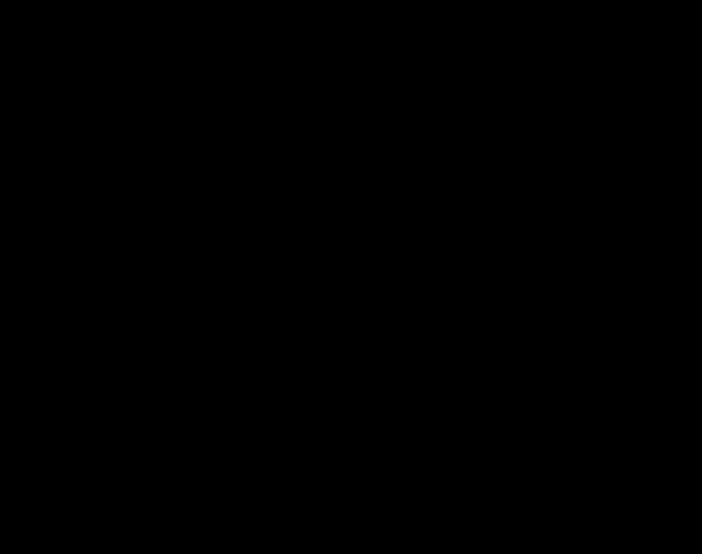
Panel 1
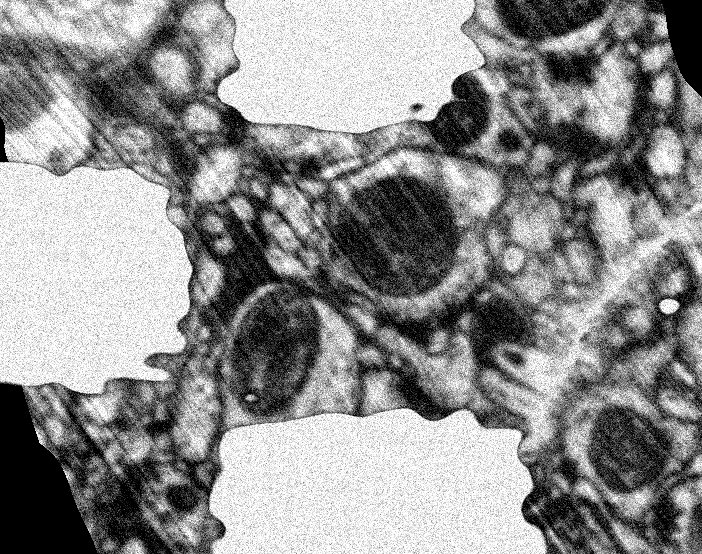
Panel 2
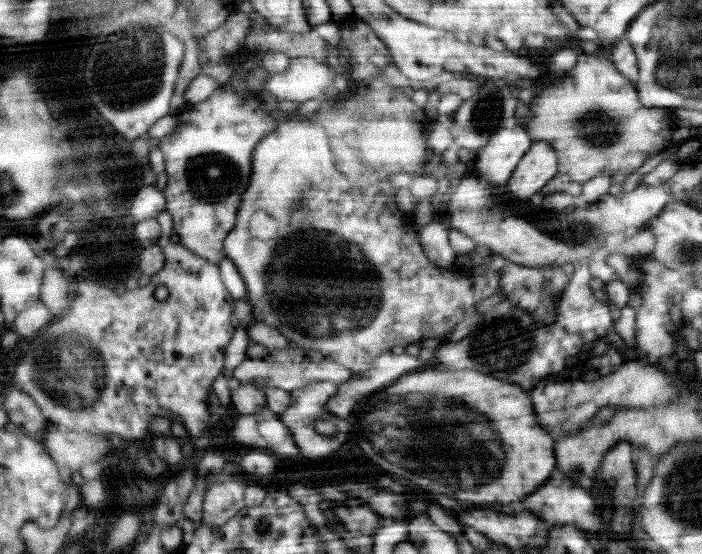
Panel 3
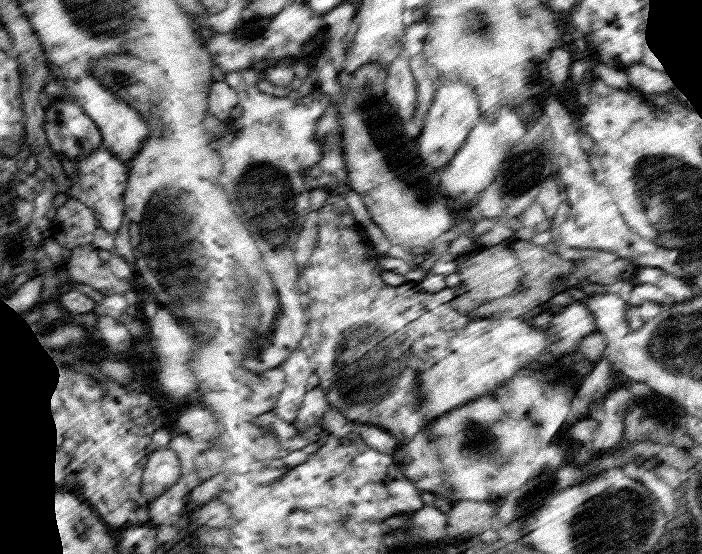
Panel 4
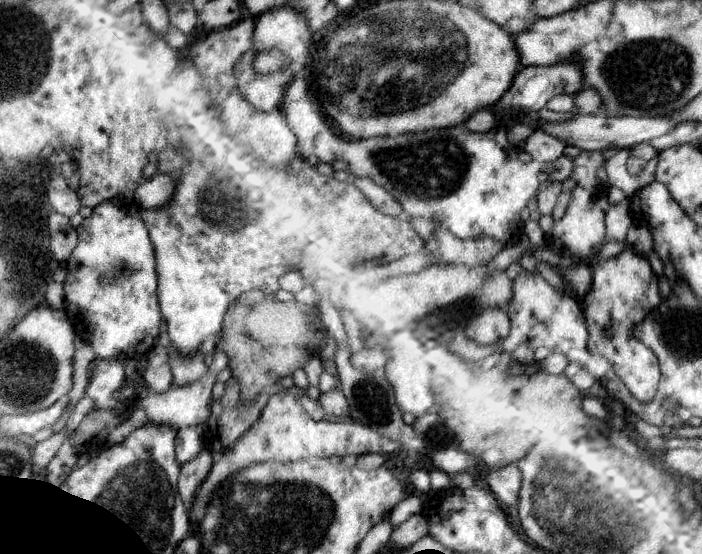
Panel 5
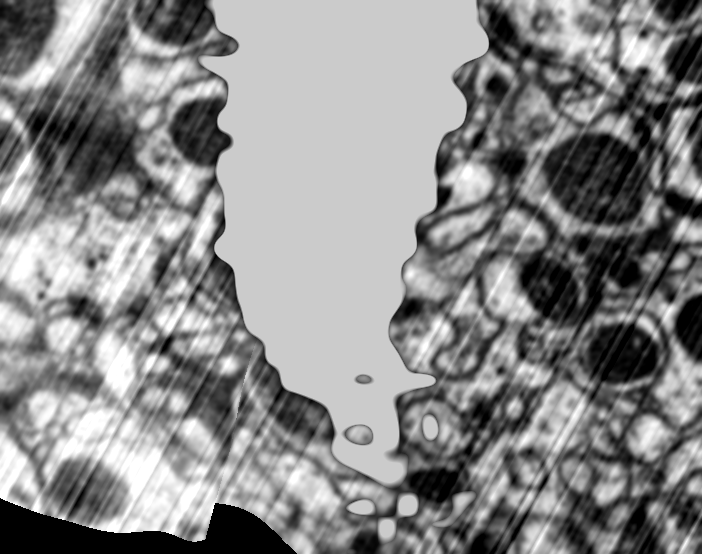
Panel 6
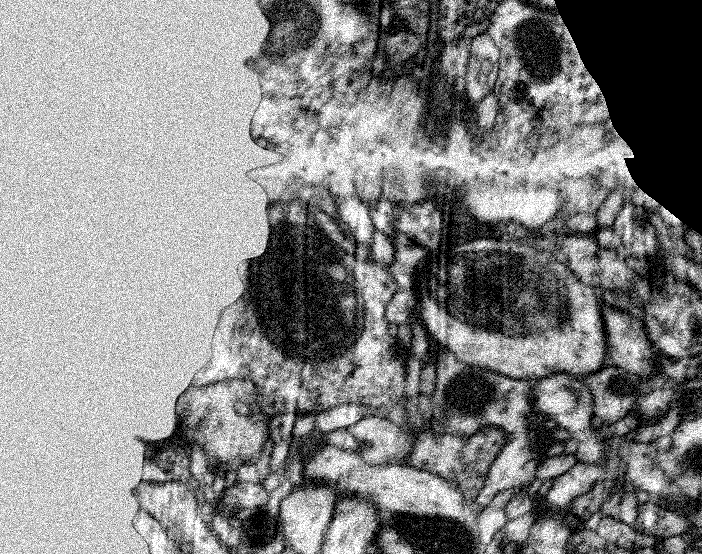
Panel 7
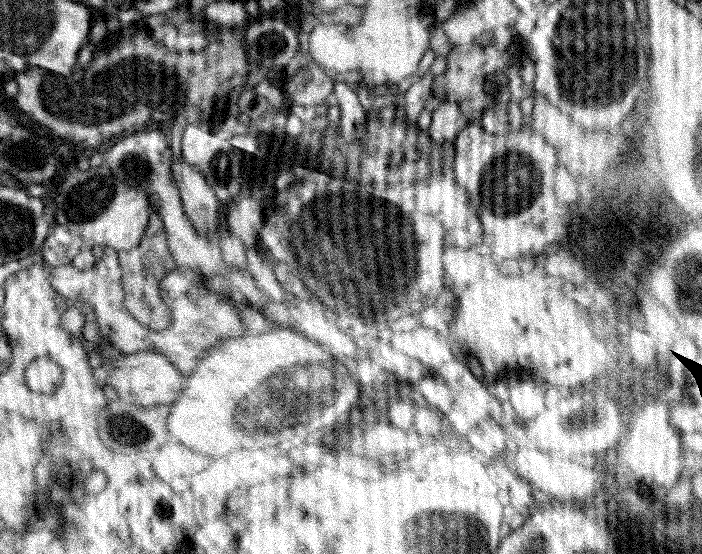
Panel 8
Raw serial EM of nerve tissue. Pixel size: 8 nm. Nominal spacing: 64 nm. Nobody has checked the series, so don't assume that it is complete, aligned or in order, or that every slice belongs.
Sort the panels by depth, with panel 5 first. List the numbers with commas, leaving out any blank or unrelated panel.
5, 4, 3, 7, 2, 6, 8

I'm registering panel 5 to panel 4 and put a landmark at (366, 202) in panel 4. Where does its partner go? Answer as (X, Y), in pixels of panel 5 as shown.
(411, 274)

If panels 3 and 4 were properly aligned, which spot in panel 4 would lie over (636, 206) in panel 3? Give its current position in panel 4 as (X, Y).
(382, 6)

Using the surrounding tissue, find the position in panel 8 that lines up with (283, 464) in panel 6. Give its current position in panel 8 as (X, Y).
(261, 462)

